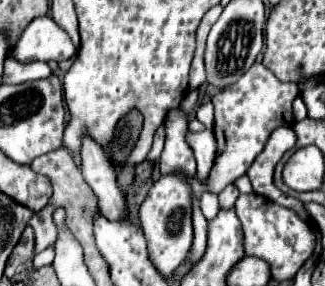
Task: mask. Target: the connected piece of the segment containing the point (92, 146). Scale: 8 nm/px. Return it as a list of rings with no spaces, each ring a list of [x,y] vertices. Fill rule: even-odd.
[[[91,136],[83,138],[83,152],[81,152],[81,172],[85,182],[93,188],[95,196],[99,198],[101,212],[109,220],[117,220],[125,210],[125,202],[121,190],[115,182],[113,166],[109,164],[107,156],[103,154],[101,146],[95,144]]]

